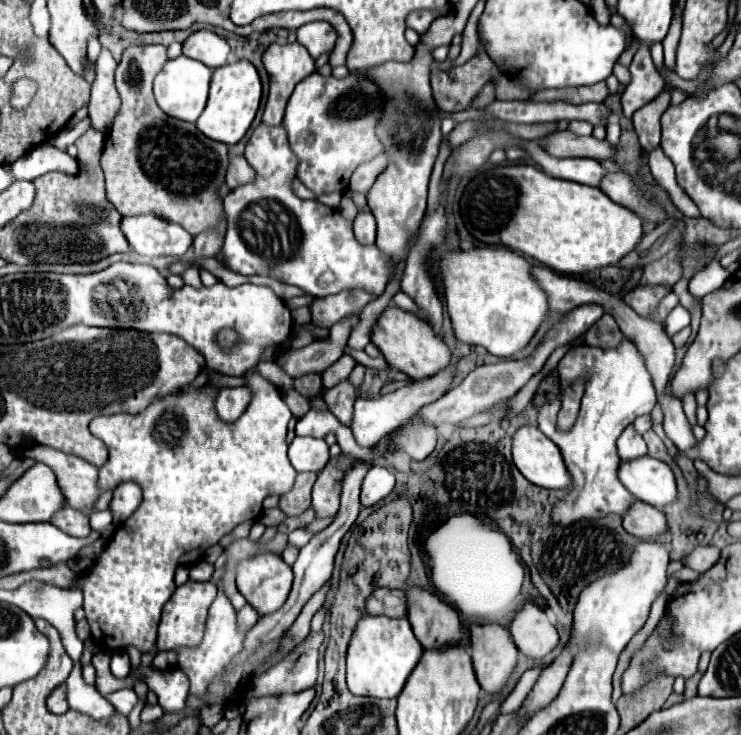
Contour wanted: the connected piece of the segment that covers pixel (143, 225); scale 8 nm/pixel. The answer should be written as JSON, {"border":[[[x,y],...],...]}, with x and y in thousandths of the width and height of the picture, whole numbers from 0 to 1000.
{"border":[[[184,293],[165,295],[165,317],[173,325],[175,336],[192,347],[248,347],[259,333],[259,320],[238,306],[216,298],[211,293]]]}

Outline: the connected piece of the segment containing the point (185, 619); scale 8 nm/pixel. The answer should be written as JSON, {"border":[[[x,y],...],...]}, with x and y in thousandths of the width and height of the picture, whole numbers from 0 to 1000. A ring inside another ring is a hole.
{"border":[[[251,790],[248,796],[243,796],[219,829],[219,842],[213,850],[213,886],[232,886],[240,880],[267,880],[275,864],[281,826],[286,823],[291,807],[294,801],[286,790],[278,790],[278,793]]]}

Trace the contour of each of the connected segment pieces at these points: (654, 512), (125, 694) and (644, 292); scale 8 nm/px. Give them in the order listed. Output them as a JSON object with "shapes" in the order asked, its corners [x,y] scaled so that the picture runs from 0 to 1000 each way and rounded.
{"shapes":[[[[858,679],[848,693],[848,701],[839,701],[839,714],[861,733],[883,733],[899,722],[899,703],[891,693]]],[[[162,937],[162,940],[157,940],[157,943],[148,943],[143,951],[146,951],[165,973],[173,973],[173,970],[178,967],[178,962],[184,959],[184,954],[186,954],[186,948],[184,948],[184,943],[181,943],[178,937]]],[[[861,388],[853,393],[842,410],[866,431],[874,431],[885,423],[893,404],[899,404],[907,396],[904,388]]]]}

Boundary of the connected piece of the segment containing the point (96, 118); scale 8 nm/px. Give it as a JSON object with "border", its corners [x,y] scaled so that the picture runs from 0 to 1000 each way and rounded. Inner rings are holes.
{"border":[[[138,67],[138,75],[132,78],[130,110],[124,113],[119,159],[124,162],[124,173],[140,182],[150,176],[151,162],[162,148],[159,124],[154,118],[154,94],[157,94],[157,83],[151,80],[148,69]]]}

